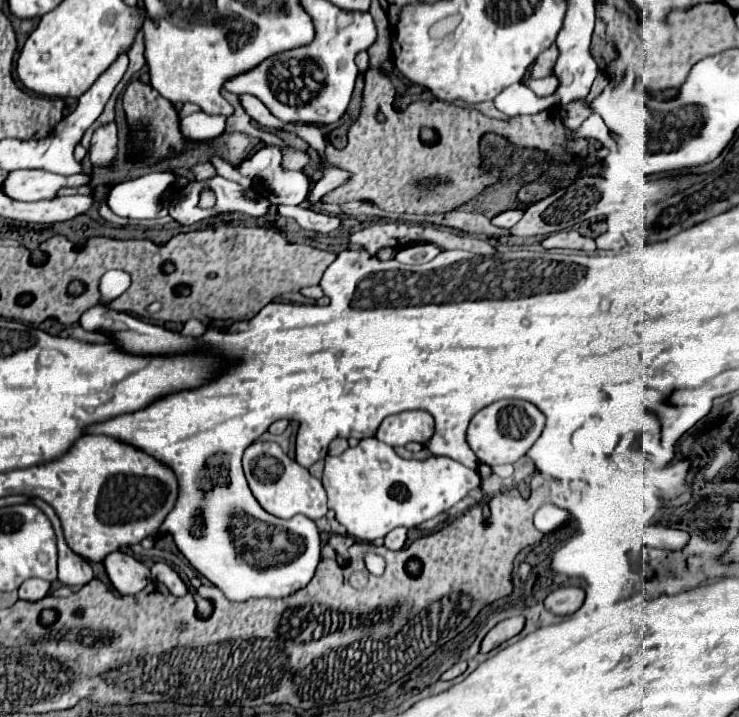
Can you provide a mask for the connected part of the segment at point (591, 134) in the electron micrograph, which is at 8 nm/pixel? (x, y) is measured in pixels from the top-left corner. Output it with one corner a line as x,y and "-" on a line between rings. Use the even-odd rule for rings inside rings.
597,114
589,116
589,118
577,128
577,132
579,132
581,138
589,138
589,140
595,138
595,140
599,140
599,142
603,142
603,144
607,144
607,142
611,140
609,128
605,126
605,122
603,122

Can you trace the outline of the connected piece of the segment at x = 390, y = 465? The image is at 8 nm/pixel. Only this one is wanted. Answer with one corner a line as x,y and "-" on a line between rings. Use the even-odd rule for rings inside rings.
365,438
355,448
349,448
341,456
325,456
325,472
323,472
323,486
329,496
329,508
335,510
335,518
347,528
349,536
355,540
373,542
377,538
387,536
397,526
415,528
421,522
435,518
437,514
449,510
457,502
461,502
473,488
481,484
481,476
475,470
445,458
435,456
429,460
405,460
397,456
397,452
379,442
377,438

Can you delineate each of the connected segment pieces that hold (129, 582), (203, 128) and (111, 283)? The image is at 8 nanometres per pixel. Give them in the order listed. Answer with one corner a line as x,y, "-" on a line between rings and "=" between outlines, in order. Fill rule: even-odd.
125,552
109,554
103,566
113,586
119,590
119,594
125,594
125,596
139,594
149,584
149,578
151,578
151,570
143,562
135,560
=
199,110
181,120
181,130
185,136
191,136
191,140
217,138
225,132
225,122
227,116
207,116
203,110
=
109,270
100,280
100,293
103,302
109,302
111,298
117,298
123,294
131,284
131,276
123,270

